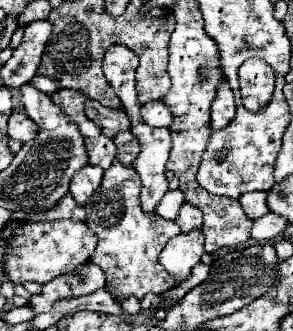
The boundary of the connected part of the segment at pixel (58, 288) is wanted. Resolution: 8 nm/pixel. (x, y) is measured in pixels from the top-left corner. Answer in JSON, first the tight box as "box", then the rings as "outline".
{"box":[31,262,105,314],"outline":[[[89,262],[77,268],[73,274],[63,274],[55,280],[49,280],[41,292],[31,298],[31,306],[35,308],[35,314],[49,312],[51,306],[61,298],[77,298],[99,288],[105,288],[105,274],[99,266]]]}

